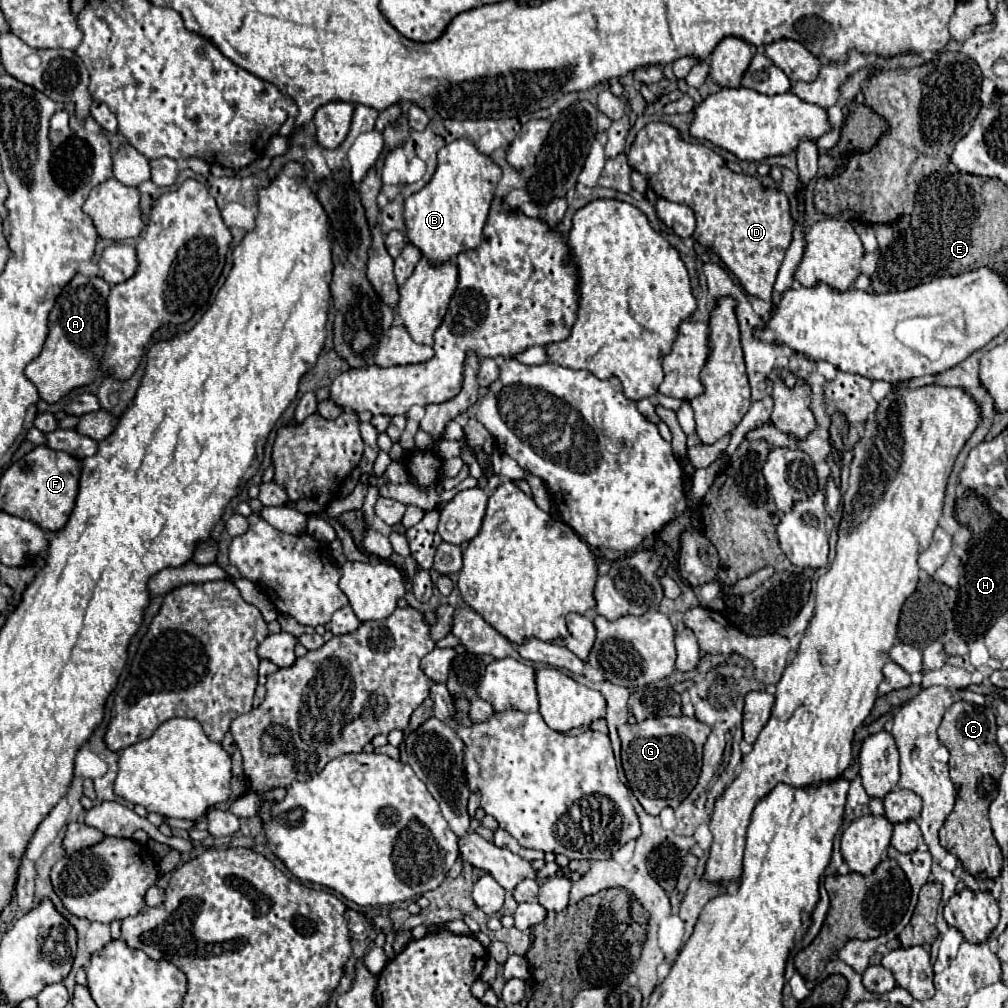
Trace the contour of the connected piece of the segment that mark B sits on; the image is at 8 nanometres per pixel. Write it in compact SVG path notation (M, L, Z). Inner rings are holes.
M457 138L443 146L437 152L437 170L431 182L405 200L409 242L413 242L433 264L447 262L459 252L479 246L499 178L499 166L485 154L479 154L479 148L469 138Z

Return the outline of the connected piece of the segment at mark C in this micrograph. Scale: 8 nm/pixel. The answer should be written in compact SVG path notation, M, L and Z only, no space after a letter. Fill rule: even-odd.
M955 702L943 716L939 726L939 740L951 752L949 776L957 788L957 800L953 812L947 816L939 840L941 846L957 856L965 872L977 880L993 880L999 876L1003 866L1003 854L993 838L989 824L989 804L997 796L997 784L1003 774L1005 756L995 742L995 716L985 706L975 706L969 702Z

